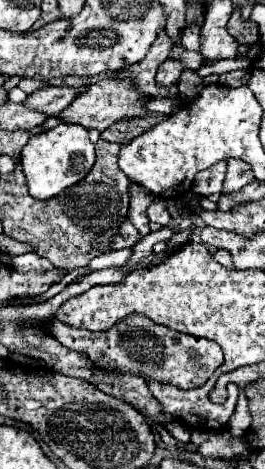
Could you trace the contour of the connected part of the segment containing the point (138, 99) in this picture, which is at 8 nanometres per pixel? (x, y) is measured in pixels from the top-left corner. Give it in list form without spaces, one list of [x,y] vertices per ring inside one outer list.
[[[102,78],[98,82],[94,82],[88,92],[84,92],[82,96],[76,96],[76,100],[58,116],[64,122],[74,122],[84,126],[86,130],[96,128],[96,130],[106,130],[112,124],[120,122],[120,120],[128,120],[128,118],[144,118],[148,114],[146,104],[152,98],[146,96],[144,92],[138,92],[138,86],[130,80],[120,80],[120,78]]]

